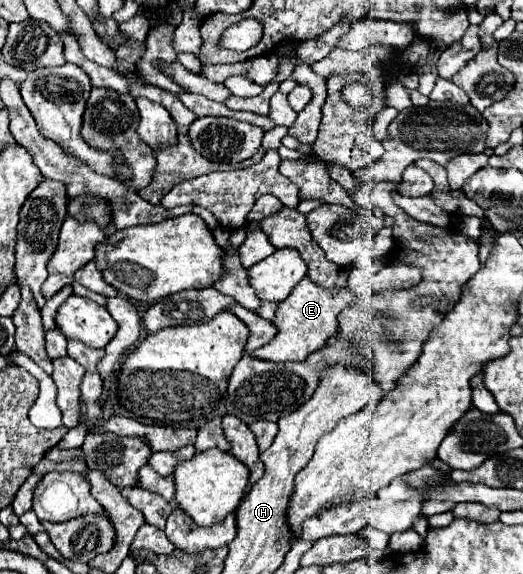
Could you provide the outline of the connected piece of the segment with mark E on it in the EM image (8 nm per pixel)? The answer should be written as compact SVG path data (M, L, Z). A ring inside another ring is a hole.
M303 277L291 295L279 303L275 319L271 321L277 327L277 335L271 343L249 353L253 359L285 363L285 361L305 361L313 351L321 349L327 339L337 331L335 319L345 309L345 305L353 305L357 297L349 289L323 289L315 285L309 277Z

